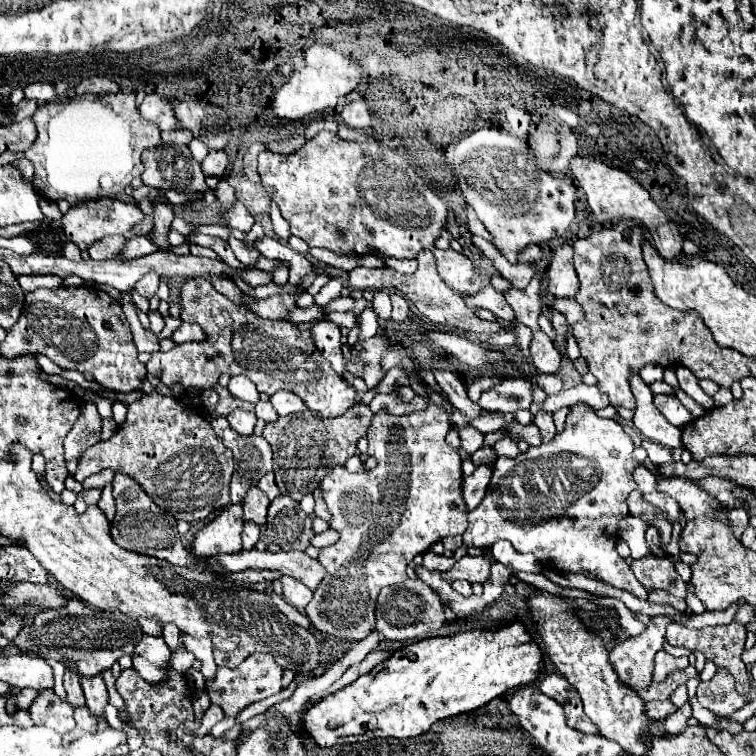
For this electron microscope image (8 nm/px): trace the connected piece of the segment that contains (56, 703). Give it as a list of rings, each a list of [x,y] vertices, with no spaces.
[[[52,689],[38,691],[34,703],[26,709],[34,725],[46,725],[56,729],[60,735],[74,729],[74,709],[68,701],[60,699]]]

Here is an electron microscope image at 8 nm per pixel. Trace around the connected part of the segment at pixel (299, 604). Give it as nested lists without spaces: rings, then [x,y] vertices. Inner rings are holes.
[[[282,577],[282,585],[284,585],[284,599],[294,605],[296,609],[304,609],[310,599],[312,599],[312,591],[300,583],[298,579],[294,577]]]

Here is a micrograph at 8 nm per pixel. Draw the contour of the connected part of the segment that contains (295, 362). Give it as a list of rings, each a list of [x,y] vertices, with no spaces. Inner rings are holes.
[[[188,279],[192,285],[182,289],[182,313],[190,319],[200,319],[204,327],[204,341],[190,341],[174,345],[166,353],[152,353],[152,359],[146,363],[148,373],[156,375],[166,387],[180,385],[184,391],[206,391],[212,389],[222,373],[244,375],[248,377],[260,393],[274,395],[278,389],[288,389],[304,401],[312,411],[318,411],[324,417],[338,417],[346,413],[356,401],[356,389],[342,381],[342,377],[320,357],[312,341],[310,329],[300,331],[292,321],[272,321],[260,319],[250,309],[238,306],[224,295],[220,295],[210,281],[206,279]],[[208,321],[216,321],[212,327]]]

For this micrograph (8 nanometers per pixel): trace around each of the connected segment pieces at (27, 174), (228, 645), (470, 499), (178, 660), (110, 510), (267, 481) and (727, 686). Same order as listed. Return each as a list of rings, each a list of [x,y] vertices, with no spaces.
[[[18,157],[18,159],[14,159],[12,165],[14,165],[16,169],[22,171],[22,177],[24,177],[26,181],[32,181],[32,177],[34,177],[34,165],[32,165],[26,157]]]
[[[212,635],[212,645],[214,645],[214,649],[220,649],[220,651],[236,651],[238,649],[238,637],[230,635],[228,639],[218,639]]]
[[[486,463],[478,465],[470,477],[464,477],[462,493],[464,493],[464,501],[466,501],[468,509],[474,509],[482,501],[486,489],[488,489],[490,477],[492,477],[492,467]]]
[[[176,649],[171,653],[172,666],[180,674],[185,674],[195,659],[194,655],[185,649]]]
[[[110,483],[104,485],[104,489],[102,489],[102,499],[98,501],[98,507],[104,511],[106,519],[112,522],[116,515],[116,504],[112,495],[112,485],[110,485]]]
[[[268,471],[264,477],[262,477],[262,481],[258,481],[258,487],[270,497],[270,499],[274,499],[280,491],[278,491],[278,487],[276,487],[276,483],[274,483],[274,473],[272,471]]]
[[[718,669],[710,681],[700,681],[696,689],[696,699],[702,707],[710,709],[720,717],[728,717],[746,705],[746,697],[740,697],[734,687],[734,679],[730,679],[728,669]]]

